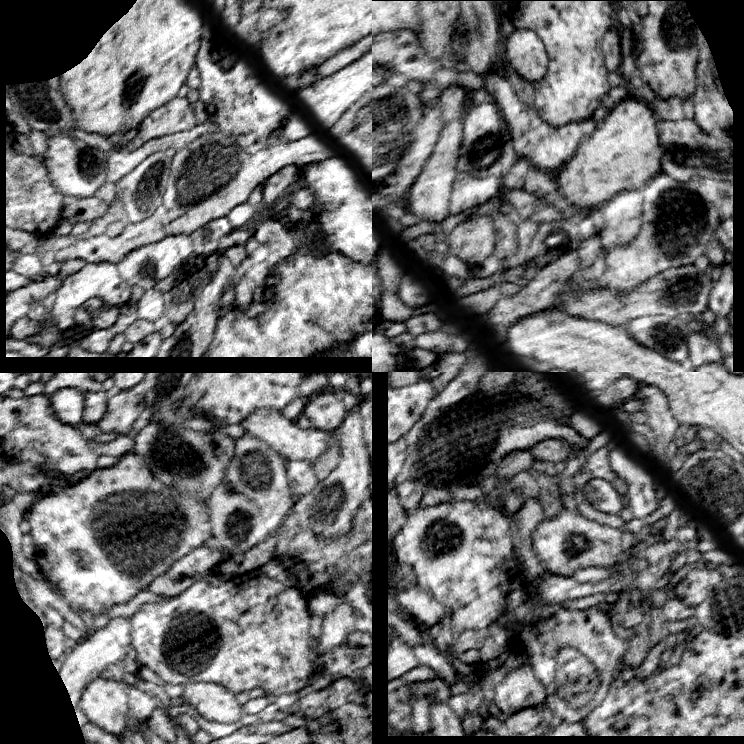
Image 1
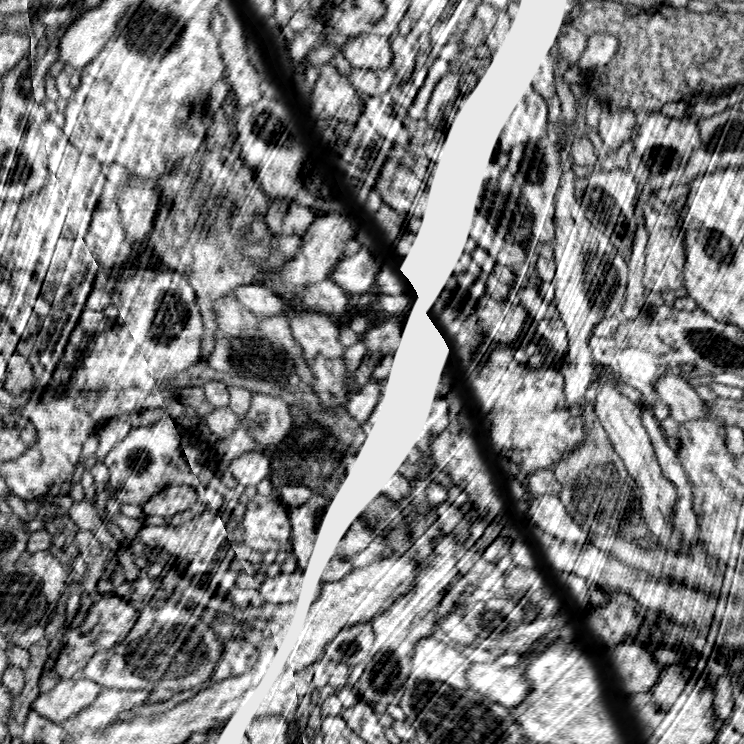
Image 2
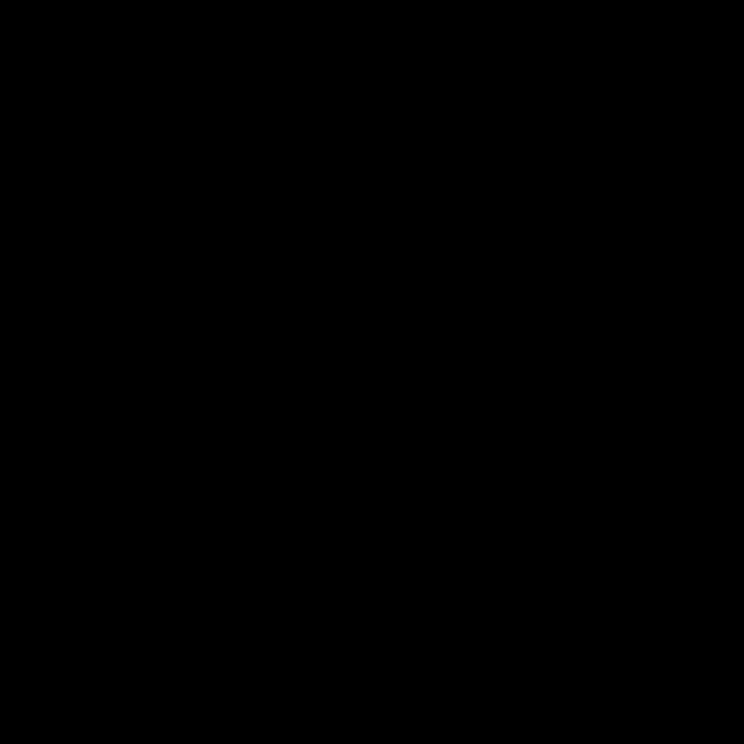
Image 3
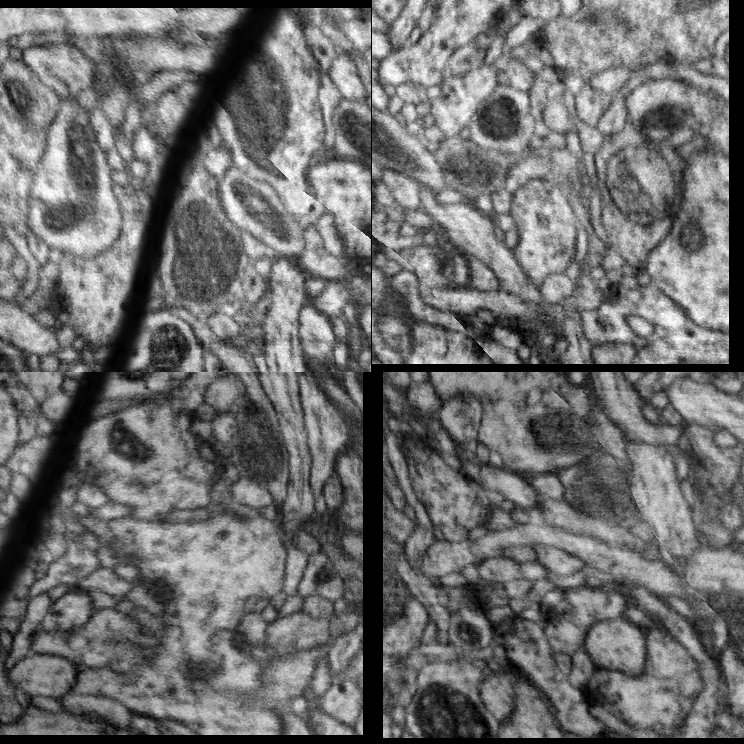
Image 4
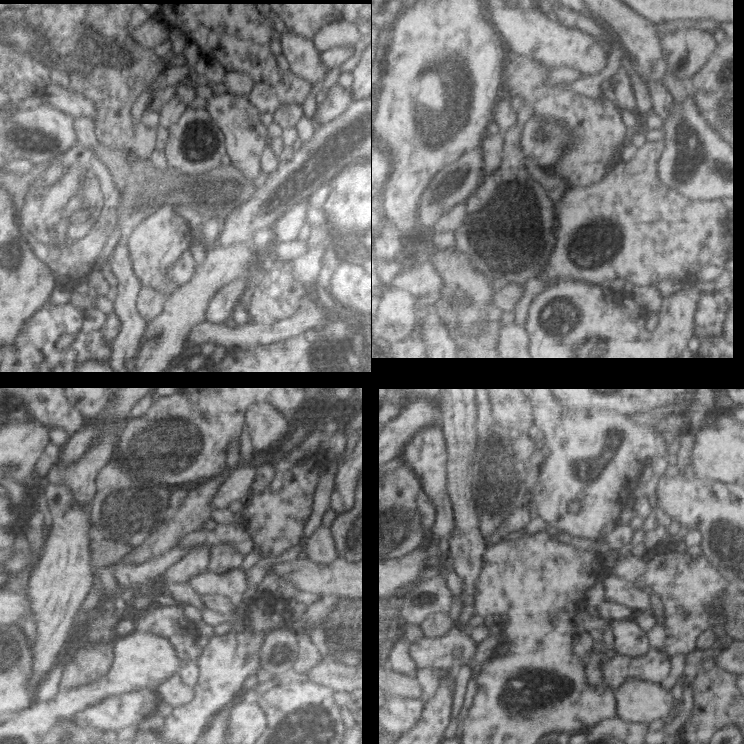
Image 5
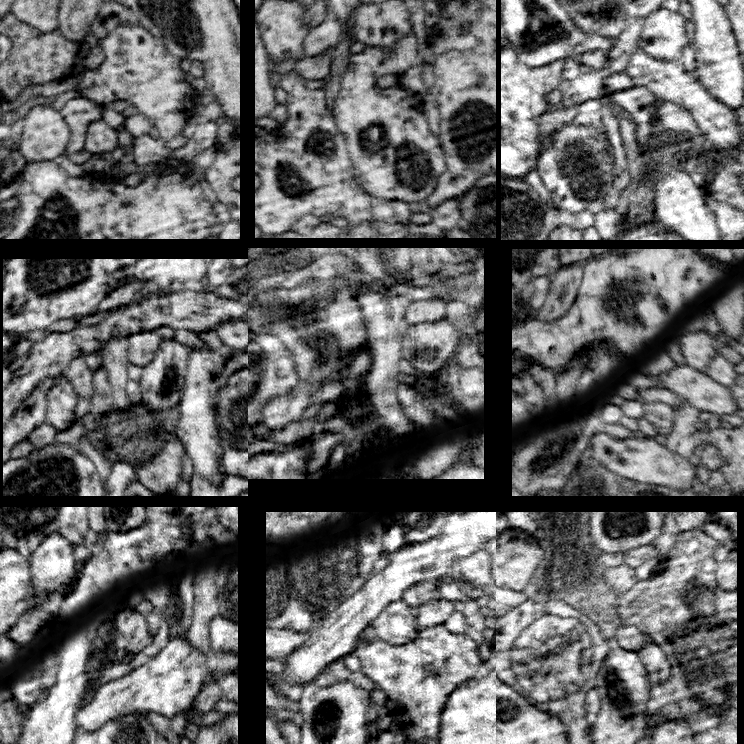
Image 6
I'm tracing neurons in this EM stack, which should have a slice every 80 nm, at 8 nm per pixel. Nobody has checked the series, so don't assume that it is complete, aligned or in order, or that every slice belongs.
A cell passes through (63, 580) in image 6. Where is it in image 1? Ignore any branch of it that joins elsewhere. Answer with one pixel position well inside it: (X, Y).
(622, 216)

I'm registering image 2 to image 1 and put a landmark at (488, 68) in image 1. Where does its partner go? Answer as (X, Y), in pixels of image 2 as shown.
(630, 616)

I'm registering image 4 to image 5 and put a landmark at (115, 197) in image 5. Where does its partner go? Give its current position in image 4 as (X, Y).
(588, 173)

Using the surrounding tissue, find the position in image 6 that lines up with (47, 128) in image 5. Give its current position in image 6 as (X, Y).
(624, 673)

